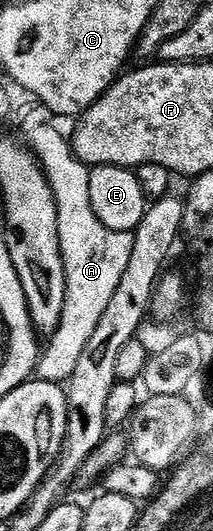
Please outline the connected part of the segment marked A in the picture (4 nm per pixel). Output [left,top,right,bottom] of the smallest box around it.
[26,125,134,384]

